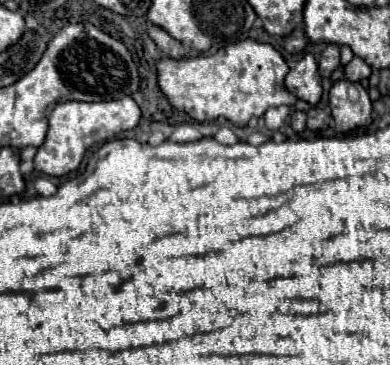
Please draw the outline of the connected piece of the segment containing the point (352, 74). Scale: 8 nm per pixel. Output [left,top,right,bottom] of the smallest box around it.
[344,57,372,81]

